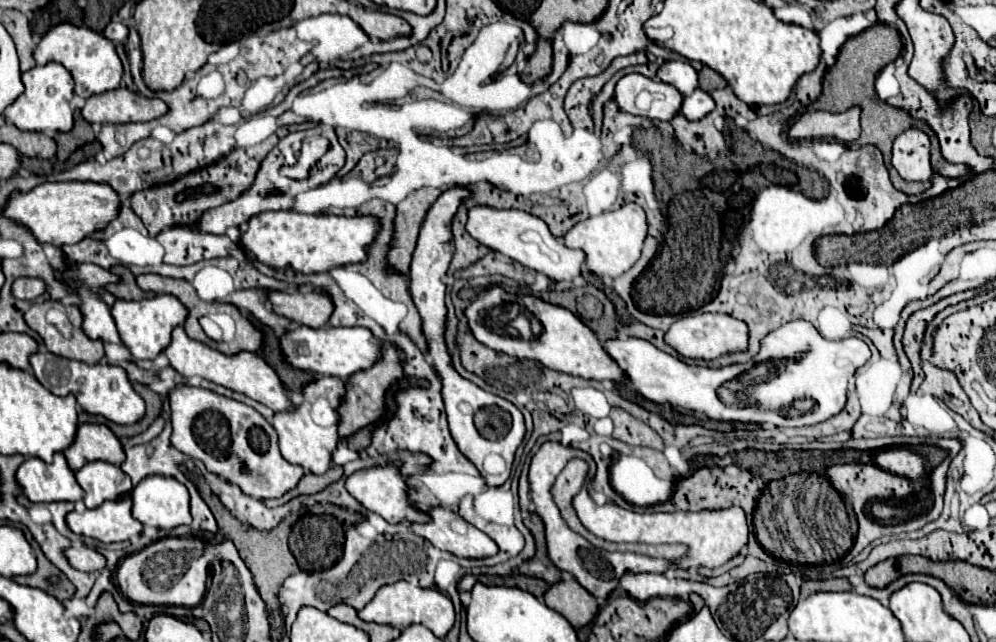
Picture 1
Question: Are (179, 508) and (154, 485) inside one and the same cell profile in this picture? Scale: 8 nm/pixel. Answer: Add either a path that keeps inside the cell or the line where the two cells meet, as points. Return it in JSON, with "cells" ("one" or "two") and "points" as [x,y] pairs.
{"cells":"one","points":[[171,495]]}

